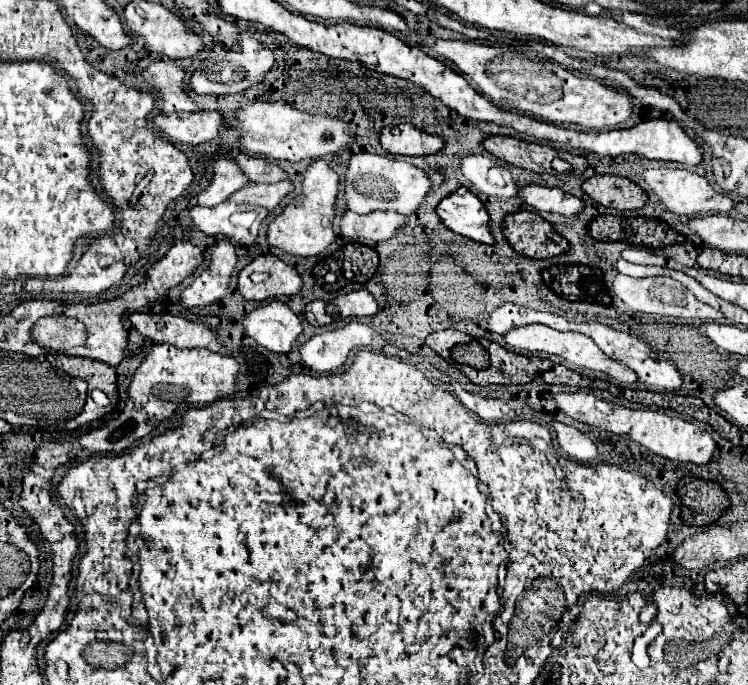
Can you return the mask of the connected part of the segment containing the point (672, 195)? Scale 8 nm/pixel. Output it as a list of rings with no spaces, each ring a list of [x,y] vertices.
[[[656,168],[656,170],[644,170],[640,174],[640,180],[646,184],[646,190],[654,192],[658,200],[664,202],[664,206],[676,214],[692,216],[692,214],[710,214],[710,212],[730,212],[732,210],[732,198],[726,194],[716,192],[706,178],[698,176],[690,170],[672,170],[672,168]]]

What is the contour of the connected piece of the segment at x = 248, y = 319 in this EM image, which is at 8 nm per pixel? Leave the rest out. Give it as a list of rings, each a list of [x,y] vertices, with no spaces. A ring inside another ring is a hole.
[[[272,300],[248,312],[242,318],[242,326],[250,338],[272,352],[290,352],[292,342],[302,332],[296,314],[280,300]]]

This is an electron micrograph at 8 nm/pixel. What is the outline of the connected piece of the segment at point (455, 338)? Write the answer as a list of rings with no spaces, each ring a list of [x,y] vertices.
[[[450,330],[450,332],[434,332],[434,334],[428,334],[426,344],[436,354],[440,354],[444,360],[448,360],[452,364],[454,362],[454,360],[450,360],[450,348],[452,348],[452,344],[460,344],[460,342],[468,342],[468,340],[470,340],[470,336]]]

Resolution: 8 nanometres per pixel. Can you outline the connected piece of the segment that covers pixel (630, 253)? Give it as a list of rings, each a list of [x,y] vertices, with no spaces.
[[[630,246],[622,252],[622,258],[628,260],[628,262],[634,262],[634,264],[656,264],[656,266],[670,266],[672,260],[670,258],[664,258],[664,256],[656,256],[654,252],[650,252],[648,248],[636,248],[636,246]]]

